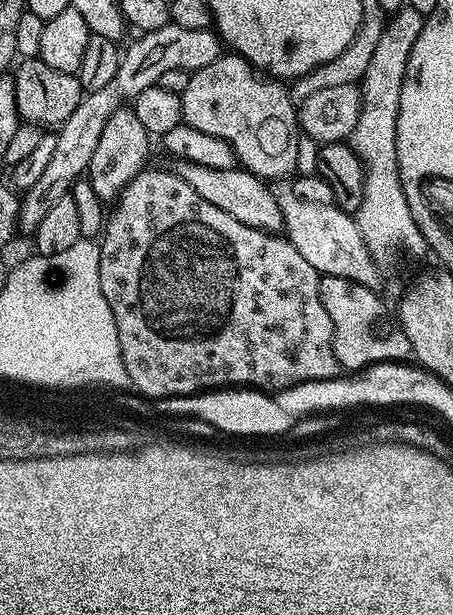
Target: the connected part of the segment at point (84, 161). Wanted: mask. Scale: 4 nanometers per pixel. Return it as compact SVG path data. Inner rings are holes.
M173 23L163 26L159 30L138 35L138 40L128 49L122 51L119 71L115 78L103 86L103 90L85 92L79 106L71 110L71 114L56 129L57 145L47 170L39 177L39 182L23 192L20 197L21 209L17 215L18 229L23 233L36 233L39 222L50 212L51 206L59 202L59 198L70 195L74 184L82 179L89 171L91 154L95 154L95 146L99 146L99 138L103 135L103 126L107 126L107 118L121 108L126 107L143 90L151 85L164 81L168 72L185 72L192 74L203 66L211 66L223 54L223 45L216 31L204 28L203 30L183 30L183 26Z

